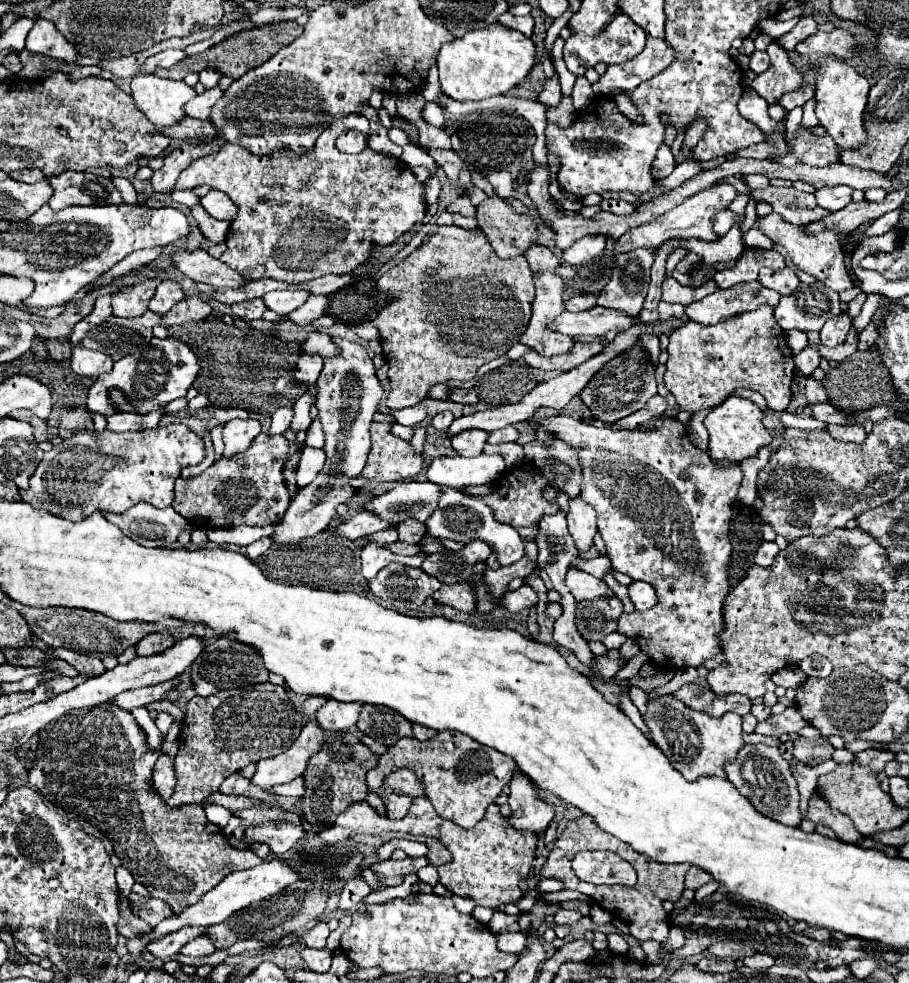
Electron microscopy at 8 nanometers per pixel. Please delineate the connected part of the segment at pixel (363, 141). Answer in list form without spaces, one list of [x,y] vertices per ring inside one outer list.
[[[343,131],[337,137],[337,147],[343,153],[359,153],[367,147],[367,137],[361,131]]]

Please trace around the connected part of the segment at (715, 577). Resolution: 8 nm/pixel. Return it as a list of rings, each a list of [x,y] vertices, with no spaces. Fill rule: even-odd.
[[[557,415],[557,417],[551,417],[551,419],[529,419],[527,425],[537,431],[537,429],[543,429],[545,433],[549,435],[555,435],[559,437],[561,441],[565,441],[569,447],[575,449],[577,457],[579,457],[579,463],[581,463],[581,473],[583,473],[583,483],[581,483],[581,499],[585,503],[589,503],[595,511],[597,511],[597,527],[599,527],[599,533],[603,535],[605,539],[605,545],[607,545],[607,557],[611,559],[611,565],[615,571],[621,571],[625,575],[629,575],[631,579],[637,579],[637,581],[647,581],[655,587],[657,591],[657,597],[659,597],[659,603],[657,607],[649,609],[649,611],[635,611],[631,615],[621,615],[619,619],[619,633],[623,633],[625,637],[633,639],[647,655],[649,659],[661,667],[661,669],[687,669],[687,667],[699,667],[703,665],[705,659],[717,655],[721,651],[719,643],[717,643],[717,635],[721,631],[721,607],[723,607],[723,601],[729,593],[729,575],[727,575],[727,569],[729,569],[729,557],[731,557],[731,541],[729,541],[729,521],[731,521],[731,505],[735,503],[737,499],[737,489],[739,489],[739,483],[743,479],[743,471],[739,467],[739,463],[729,463],[729,465],[717,465],[717,463],[711,463],[707,451],[702,451],[695,447],[691,443],[689,433],[685,429],[683,423],[679,423],[677,419],[665,419],[665,423],[655,429],[655,431],[613,431],[609,425],[597,429],[595,425],[591,423],[581,423],[569,415]]]

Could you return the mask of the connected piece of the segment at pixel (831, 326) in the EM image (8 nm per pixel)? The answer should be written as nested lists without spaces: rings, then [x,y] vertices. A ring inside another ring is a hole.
[[[845,313],[831,317],[821,329],[821,343],[827,347],[841,345],[841,343],[845,343],[849,329],[851,329],[851,319]]]

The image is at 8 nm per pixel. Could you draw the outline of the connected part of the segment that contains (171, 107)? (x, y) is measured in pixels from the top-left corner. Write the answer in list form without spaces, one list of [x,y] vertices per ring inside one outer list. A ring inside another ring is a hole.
[[[137,73],[131,79],[131,97],[155,127],[169,127],[183,119],[183,105],[193,95],[197,93],[185,81],[161,79],[153,73]]]

